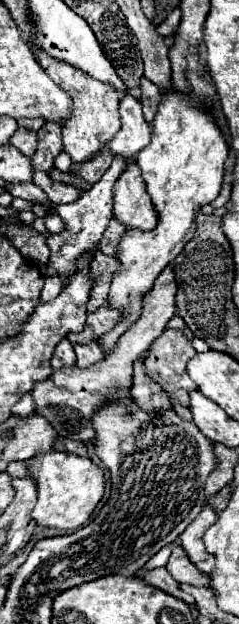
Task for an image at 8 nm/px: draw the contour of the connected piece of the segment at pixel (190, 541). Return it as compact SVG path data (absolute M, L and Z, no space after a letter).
M205 507L197 519L183 531L181 535L181 545L187 553L187 557L191 559L191 563L203 571L205 575L211 573L211 567L213 567L213 559L211 555L207 555L205 551L205 545L203 545L203 533L217 521L217 513L211 509L211 507Z

